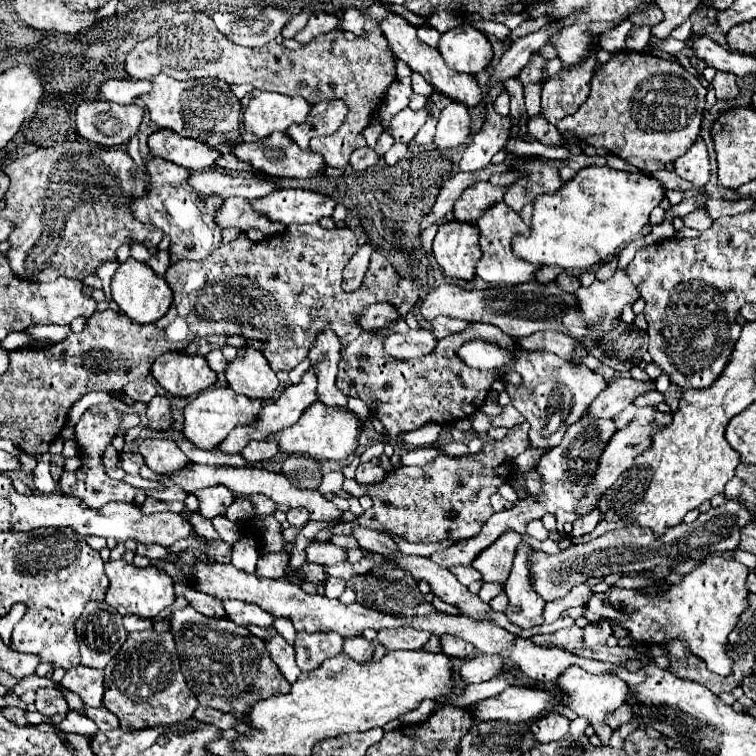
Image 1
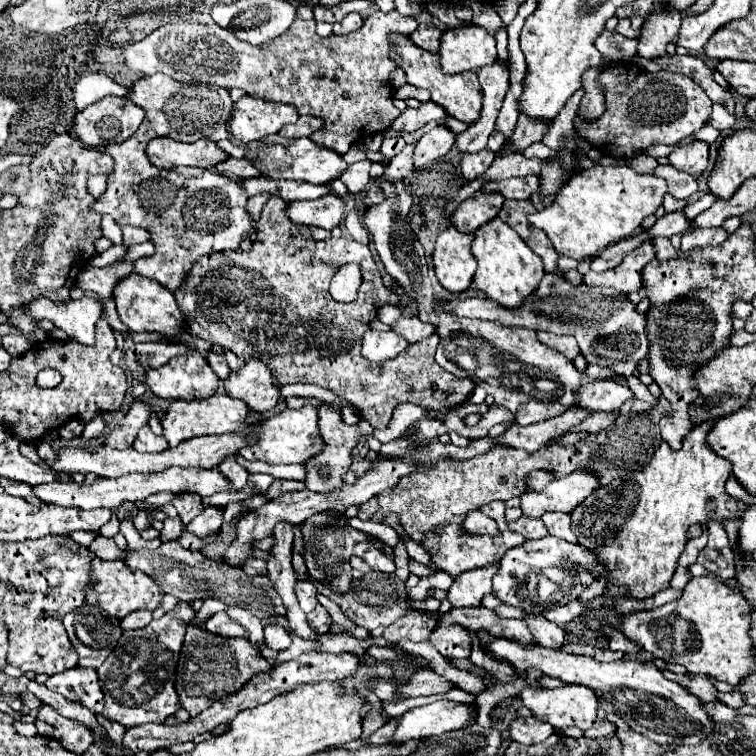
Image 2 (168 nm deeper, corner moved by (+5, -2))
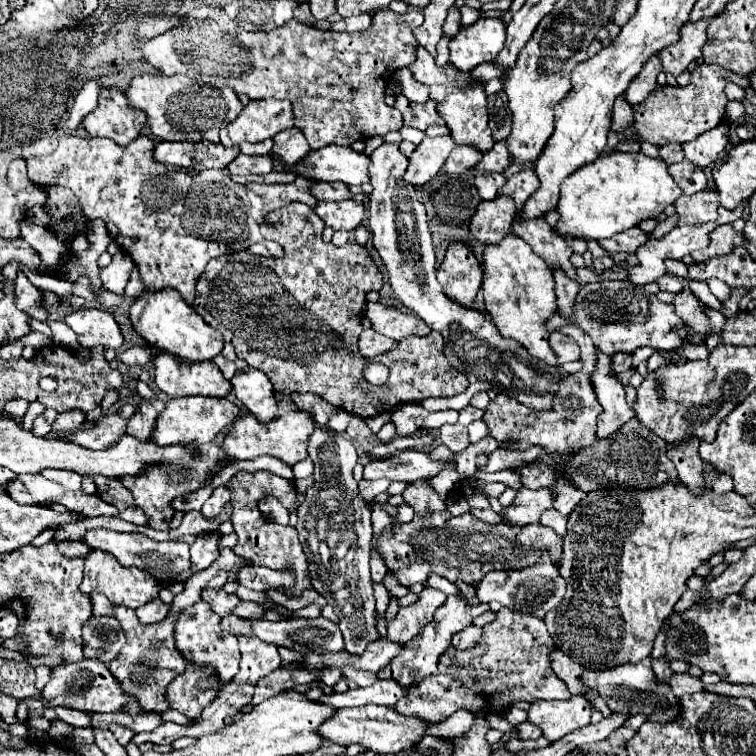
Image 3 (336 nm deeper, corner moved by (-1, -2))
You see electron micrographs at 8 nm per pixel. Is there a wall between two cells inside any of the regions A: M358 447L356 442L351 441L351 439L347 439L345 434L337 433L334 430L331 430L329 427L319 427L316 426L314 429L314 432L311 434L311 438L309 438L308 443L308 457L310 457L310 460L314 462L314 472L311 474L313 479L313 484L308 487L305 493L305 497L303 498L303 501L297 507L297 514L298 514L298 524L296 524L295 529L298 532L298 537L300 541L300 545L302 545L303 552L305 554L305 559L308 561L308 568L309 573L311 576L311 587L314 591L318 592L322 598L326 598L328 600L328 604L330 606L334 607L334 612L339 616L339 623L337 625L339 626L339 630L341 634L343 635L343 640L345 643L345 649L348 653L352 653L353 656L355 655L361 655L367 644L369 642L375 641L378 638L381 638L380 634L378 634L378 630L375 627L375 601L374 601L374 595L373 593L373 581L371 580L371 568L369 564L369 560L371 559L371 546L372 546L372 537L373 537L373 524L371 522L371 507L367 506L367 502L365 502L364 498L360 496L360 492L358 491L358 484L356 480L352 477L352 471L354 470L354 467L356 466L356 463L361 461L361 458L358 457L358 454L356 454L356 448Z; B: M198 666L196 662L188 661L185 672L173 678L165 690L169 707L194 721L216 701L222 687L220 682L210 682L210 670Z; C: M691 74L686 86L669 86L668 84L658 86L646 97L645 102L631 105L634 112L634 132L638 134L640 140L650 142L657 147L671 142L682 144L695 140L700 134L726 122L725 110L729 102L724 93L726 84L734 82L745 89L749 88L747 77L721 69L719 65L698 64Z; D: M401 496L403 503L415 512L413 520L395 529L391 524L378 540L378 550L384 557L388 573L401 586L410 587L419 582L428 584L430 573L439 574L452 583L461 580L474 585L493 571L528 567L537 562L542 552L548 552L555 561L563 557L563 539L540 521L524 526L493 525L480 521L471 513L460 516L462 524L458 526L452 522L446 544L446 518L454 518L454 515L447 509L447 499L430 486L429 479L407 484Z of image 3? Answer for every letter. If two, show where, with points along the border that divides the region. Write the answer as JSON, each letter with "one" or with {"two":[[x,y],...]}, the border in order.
{"A":"one","B":"one","C":"one","D":{"two":[[447,509],[431,512],[415,515]]}}

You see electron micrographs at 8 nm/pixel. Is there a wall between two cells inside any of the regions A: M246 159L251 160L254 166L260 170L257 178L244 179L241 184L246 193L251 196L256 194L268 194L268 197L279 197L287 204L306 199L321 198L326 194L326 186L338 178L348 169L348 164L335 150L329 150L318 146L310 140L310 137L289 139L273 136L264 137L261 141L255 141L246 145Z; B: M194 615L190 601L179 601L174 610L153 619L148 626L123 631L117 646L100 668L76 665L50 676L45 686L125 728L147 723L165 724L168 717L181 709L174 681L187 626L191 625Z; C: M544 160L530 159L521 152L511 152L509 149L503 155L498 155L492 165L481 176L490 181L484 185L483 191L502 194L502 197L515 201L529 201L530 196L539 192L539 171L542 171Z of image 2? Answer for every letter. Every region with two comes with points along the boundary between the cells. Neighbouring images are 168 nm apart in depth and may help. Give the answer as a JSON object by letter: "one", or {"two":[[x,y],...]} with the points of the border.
{"A":{"two":[[260,175],[271,178],[307,181],[325,186]]},"B":{"two":[[97,669],[98,682],[104,699],[101,714]]},"C":{"two":[[538,176],[528,174],[501,180],[490,180]]}}

